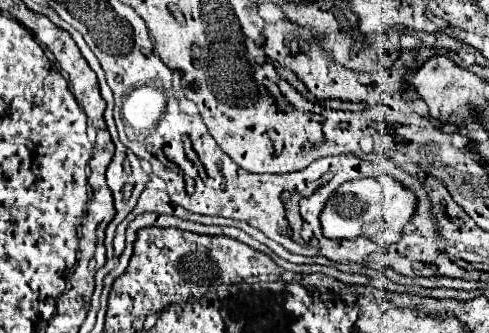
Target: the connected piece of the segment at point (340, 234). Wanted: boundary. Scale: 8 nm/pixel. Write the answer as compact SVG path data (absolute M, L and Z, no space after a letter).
M381 176L379 180L377 178L349 180L329 196L325 208L321 210L321 216L319 216L321 230L327 238L333 238L333 240L365 236L375 240L381 246L387 246L399 240L403 228L409 224L415 204L417 204L415 194L409 192L401 182L389 176Z

